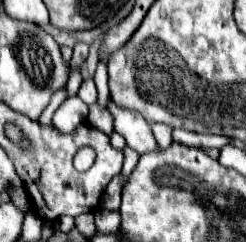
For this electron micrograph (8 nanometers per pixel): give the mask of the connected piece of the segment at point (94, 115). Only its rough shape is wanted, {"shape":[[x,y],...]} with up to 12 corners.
{"shape":[[98,104],[90,106],[88,118],[92,126],[110,134],[112,118],[110,112]]}

